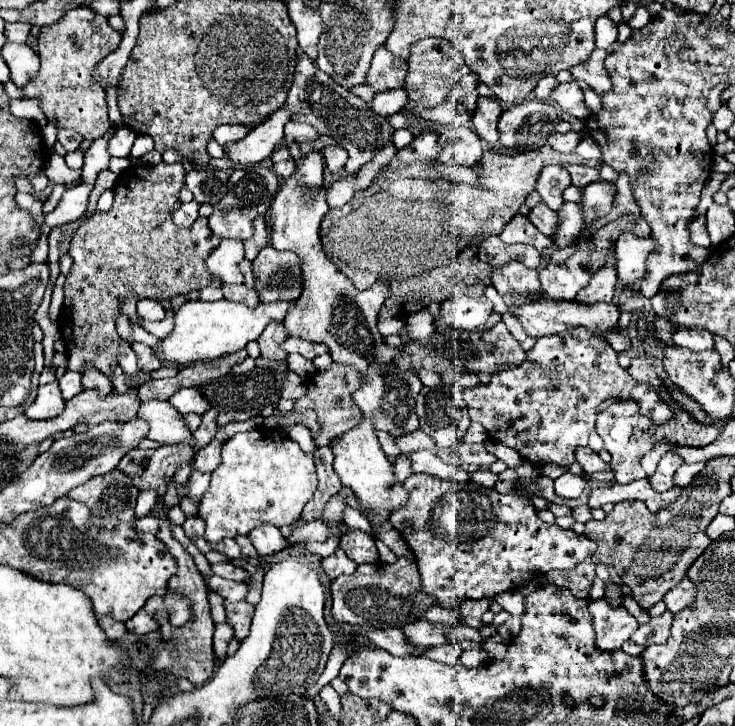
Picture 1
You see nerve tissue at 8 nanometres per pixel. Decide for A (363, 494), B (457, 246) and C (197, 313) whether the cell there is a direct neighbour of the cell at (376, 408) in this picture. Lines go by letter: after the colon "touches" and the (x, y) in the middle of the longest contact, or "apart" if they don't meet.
A: touches (371, 418)
B: touches (329, 258)
C: touches (287, 312)

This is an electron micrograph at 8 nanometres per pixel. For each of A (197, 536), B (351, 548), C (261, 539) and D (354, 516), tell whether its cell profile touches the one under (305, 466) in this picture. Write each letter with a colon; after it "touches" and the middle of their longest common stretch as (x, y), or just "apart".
A: touches (204, 530)
B: apart
C: touches (263, 522)
D: apart

